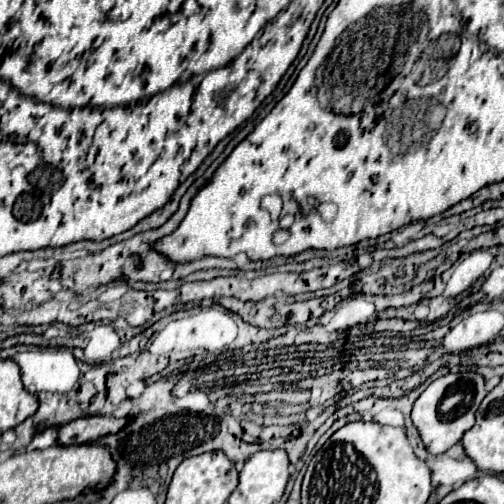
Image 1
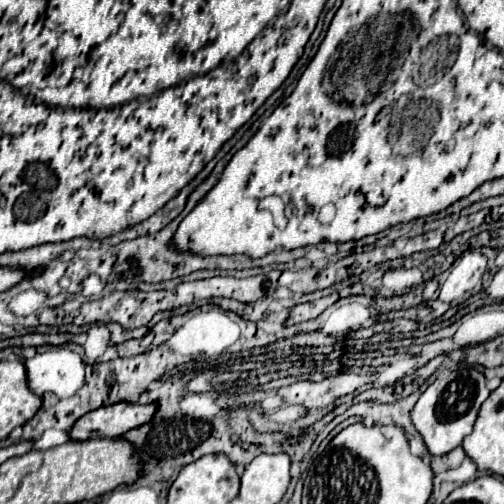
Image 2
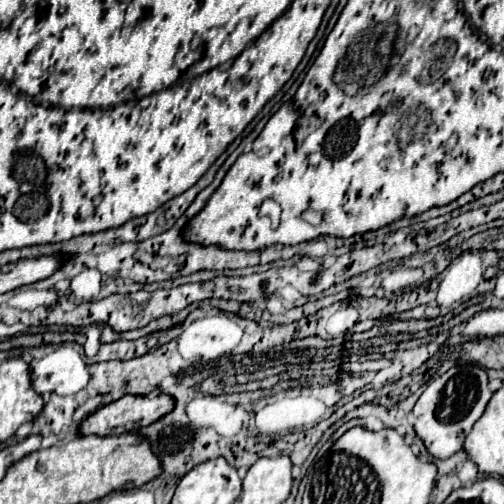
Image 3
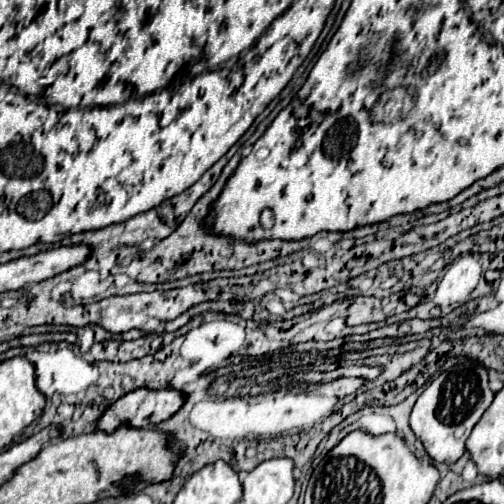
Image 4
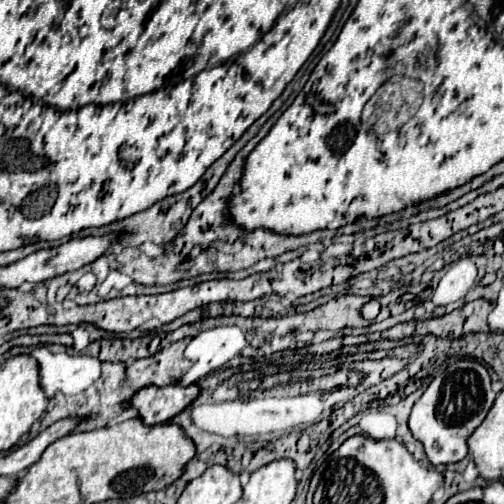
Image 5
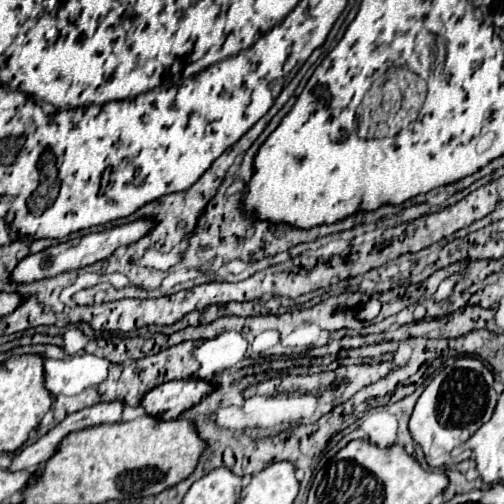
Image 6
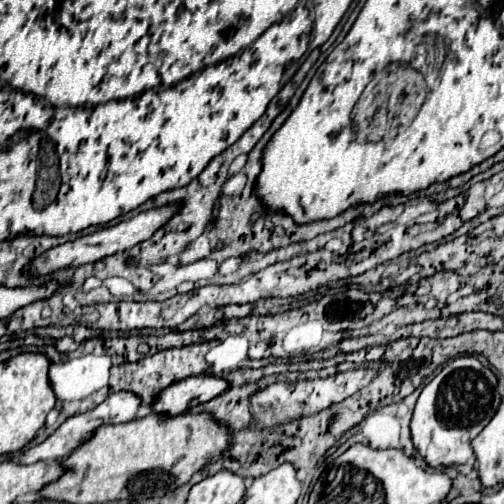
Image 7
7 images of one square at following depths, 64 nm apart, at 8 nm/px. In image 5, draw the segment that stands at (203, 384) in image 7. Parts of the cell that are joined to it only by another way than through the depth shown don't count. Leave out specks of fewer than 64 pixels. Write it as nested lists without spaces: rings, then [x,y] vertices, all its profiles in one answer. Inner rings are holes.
[[[168,384],[168,386],[148,386],[142,388],[132,396],[132,408],[136,408],[144,420],[144,424],[162,424],[170,422],[176,414],[188,408],[196,396],[200,394],[198,384],[182,386],[182,384]]]

